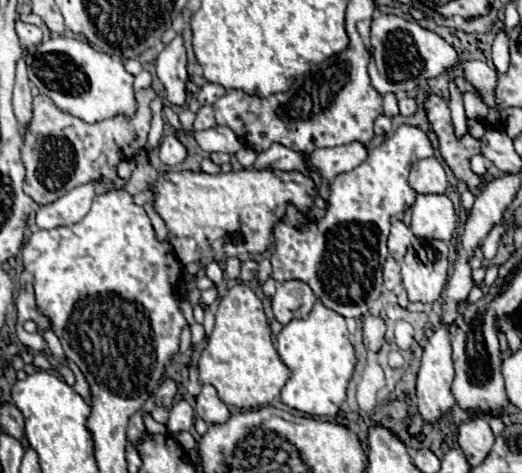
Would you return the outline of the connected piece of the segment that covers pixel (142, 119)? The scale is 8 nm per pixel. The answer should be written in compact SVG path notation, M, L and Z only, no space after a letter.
M153 88L135 92L137 110L133 116L113 116L97 124L85 124L59 110L49 96L39 94L33 100L33 120L23 138L23 164L27 170L25 194L31 196L39 206L51 204L53 200L65 196L79 184L87 184L99 176L111 180L117 174L117 164L121 160L133 158L135 152L147 144L147 132L151 122L151 100L157 98Z

